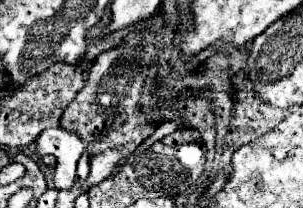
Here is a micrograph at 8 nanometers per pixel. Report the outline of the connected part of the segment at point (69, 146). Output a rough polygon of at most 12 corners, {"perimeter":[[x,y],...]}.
{"perimeter":[[58,126],[40,132],[36,154],[54,154],[54,188],[74,186],[86,142]]}

